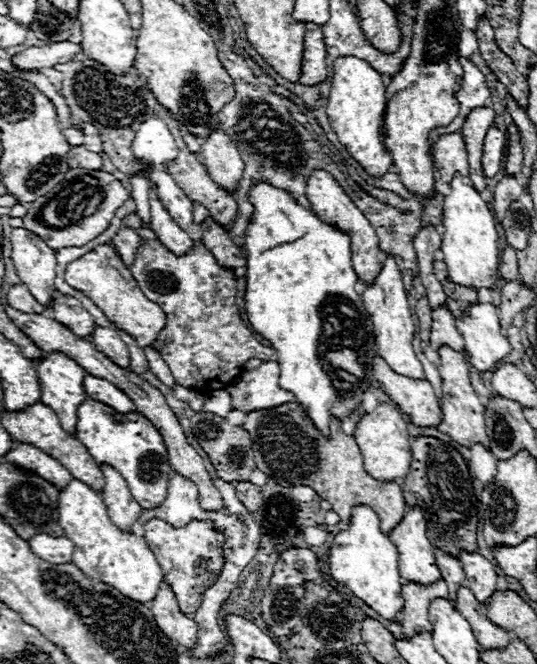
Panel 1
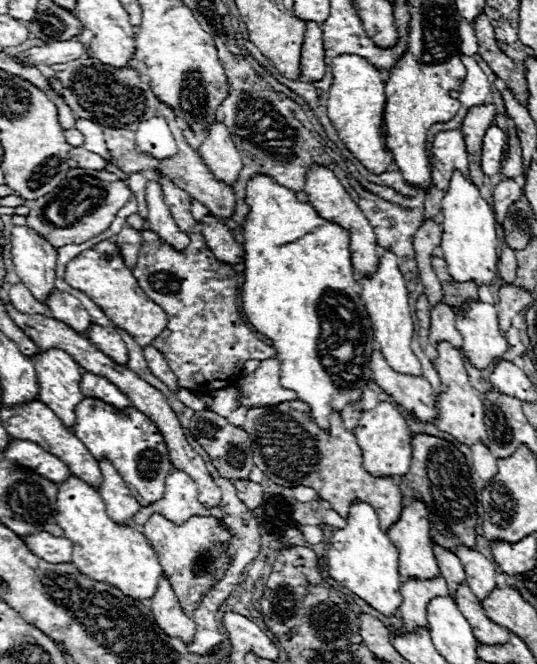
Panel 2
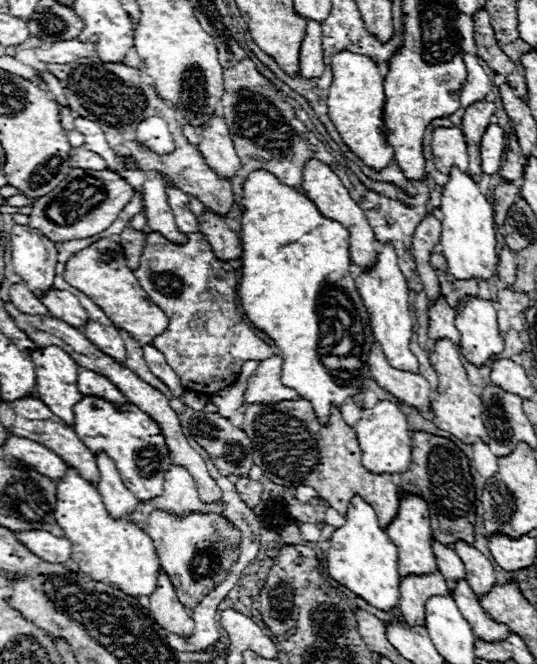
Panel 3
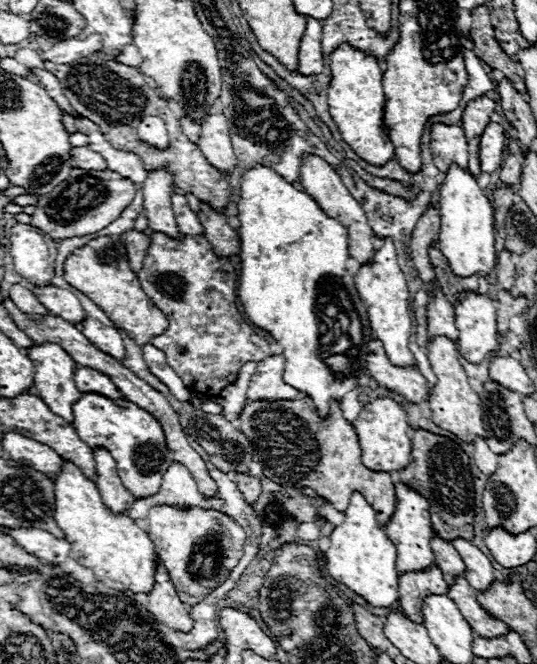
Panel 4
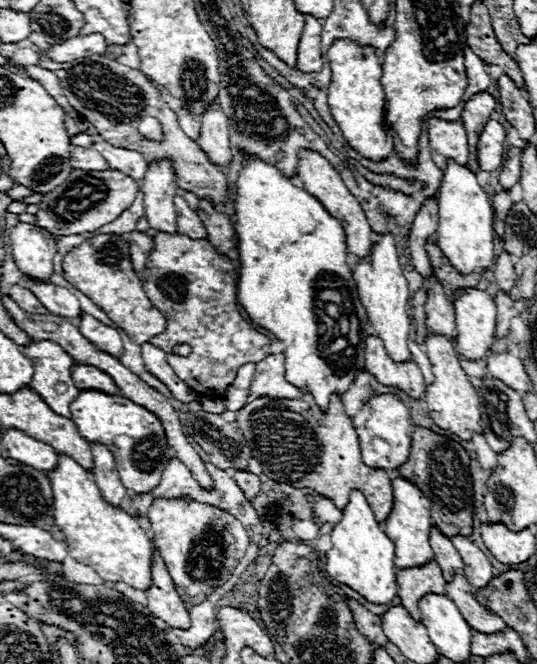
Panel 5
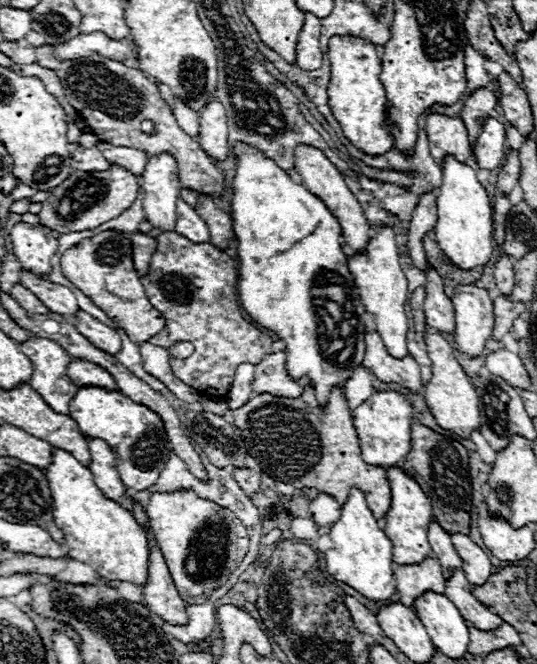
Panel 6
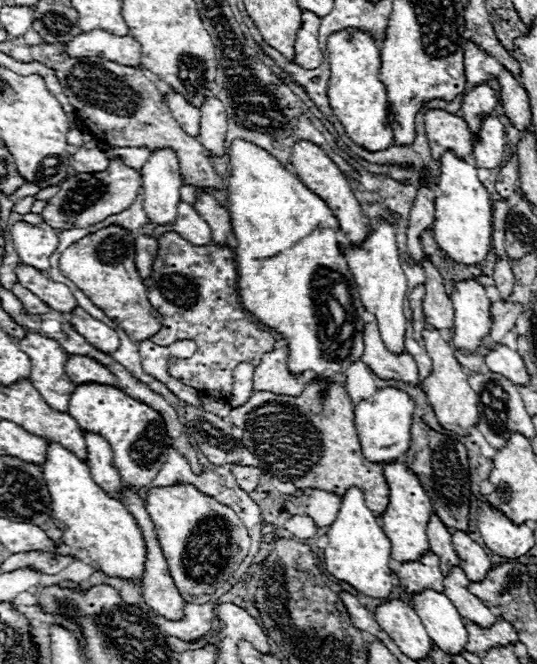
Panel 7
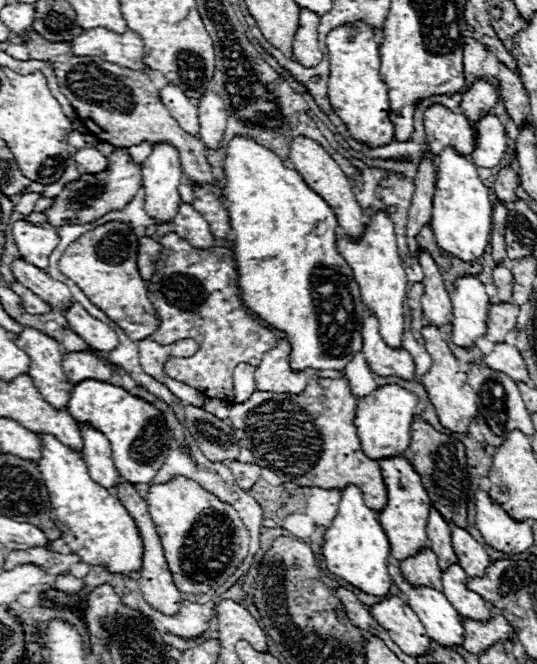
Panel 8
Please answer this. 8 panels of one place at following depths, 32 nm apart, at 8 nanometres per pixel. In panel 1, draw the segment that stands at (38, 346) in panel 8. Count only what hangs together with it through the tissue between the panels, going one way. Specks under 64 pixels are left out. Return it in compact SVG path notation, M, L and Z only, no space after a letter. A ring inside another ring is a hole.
M48 354L42 360L36 360L38 380L42 388L42 404L50 406L56 416L62 420L62 428L76 434L76 410L82 400L86 400L84 392L84 368L64 354Z

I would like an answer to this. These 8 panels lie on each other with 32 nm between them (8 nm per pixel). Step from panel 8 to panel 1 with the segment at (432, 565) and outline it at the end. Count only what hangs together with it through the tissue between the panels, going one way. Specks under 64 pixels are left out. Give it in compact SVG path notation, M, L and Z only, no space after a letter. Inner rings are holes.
M444 580L430 586L408 582L402 586L402 598L404 612L400 616L400 624L404 630L404 638L410 638L414 636L414 632L432 632L428 608L436 598L448 598L448 586Z

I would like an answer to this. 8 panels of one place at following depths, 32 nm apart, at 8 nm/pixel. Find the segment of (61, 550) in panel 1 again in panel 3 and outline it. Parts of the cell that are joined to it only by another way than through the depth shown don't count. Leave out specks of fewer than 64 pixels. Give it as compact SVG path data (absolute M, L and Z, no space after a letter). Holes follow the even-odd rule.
M30 530L30 532L16 532L16 538L38 558L52 562L52 564L64 564L70 560L72 544L66 538L56 538L50 532L44 530Z

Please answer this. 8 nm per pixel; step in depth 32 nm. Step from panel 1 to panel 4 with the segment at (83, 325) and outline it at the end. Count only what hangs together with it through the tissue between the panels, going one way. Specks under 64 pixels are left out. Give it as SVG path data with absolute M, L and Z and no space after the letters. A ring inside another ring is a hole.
M46 286L46 288L32 288L38 300L48 308L50 314L62 316L62 320L70 320L70 324L80 324L86 320L86 312L82 310L78 298L62 288Z

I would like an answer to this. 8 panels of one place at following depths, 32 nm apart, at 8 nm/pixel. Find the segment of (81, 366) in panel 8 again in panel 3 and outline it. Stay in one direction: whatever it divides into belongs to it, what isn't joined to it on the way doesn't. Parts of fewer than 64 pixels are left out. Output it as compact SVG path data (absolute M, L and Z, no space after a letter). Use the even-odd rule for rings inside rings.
M82 370L78 376L78 390L84 396L104 396L104 400L114 400L114 404L128 404L128 398L106 378L92 370Z

